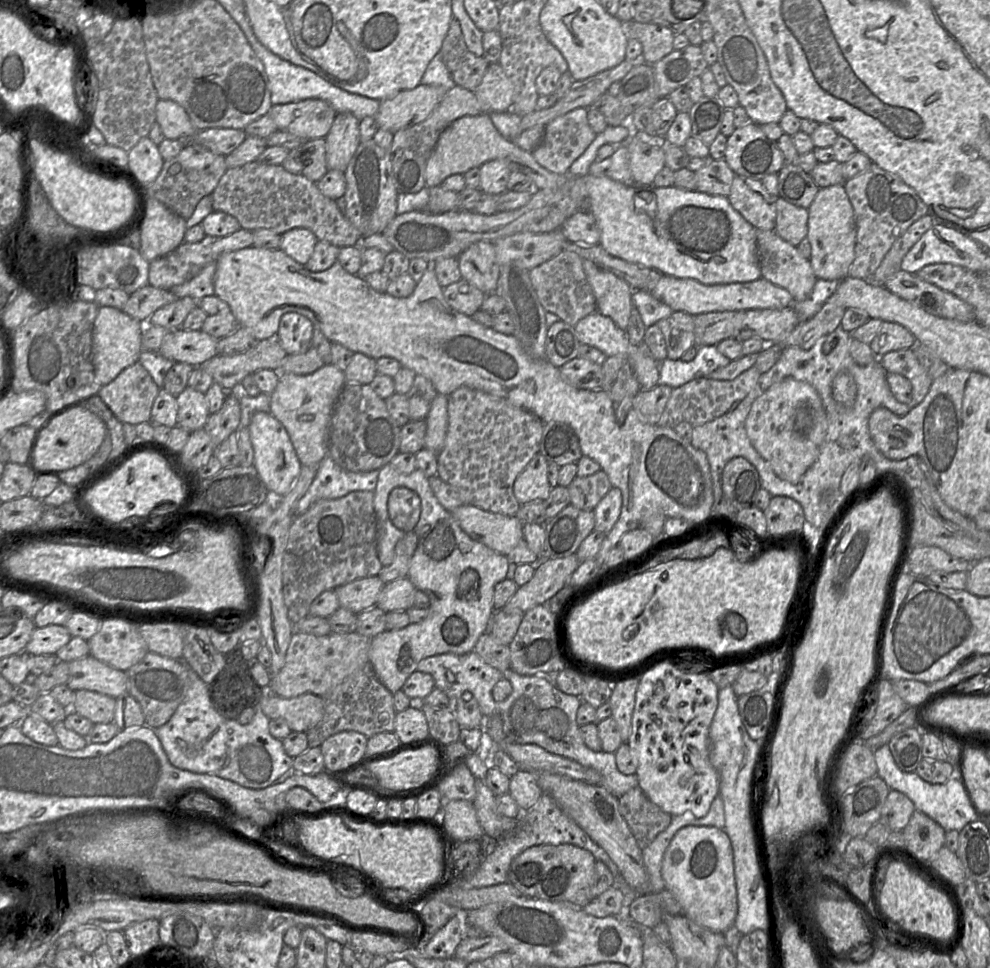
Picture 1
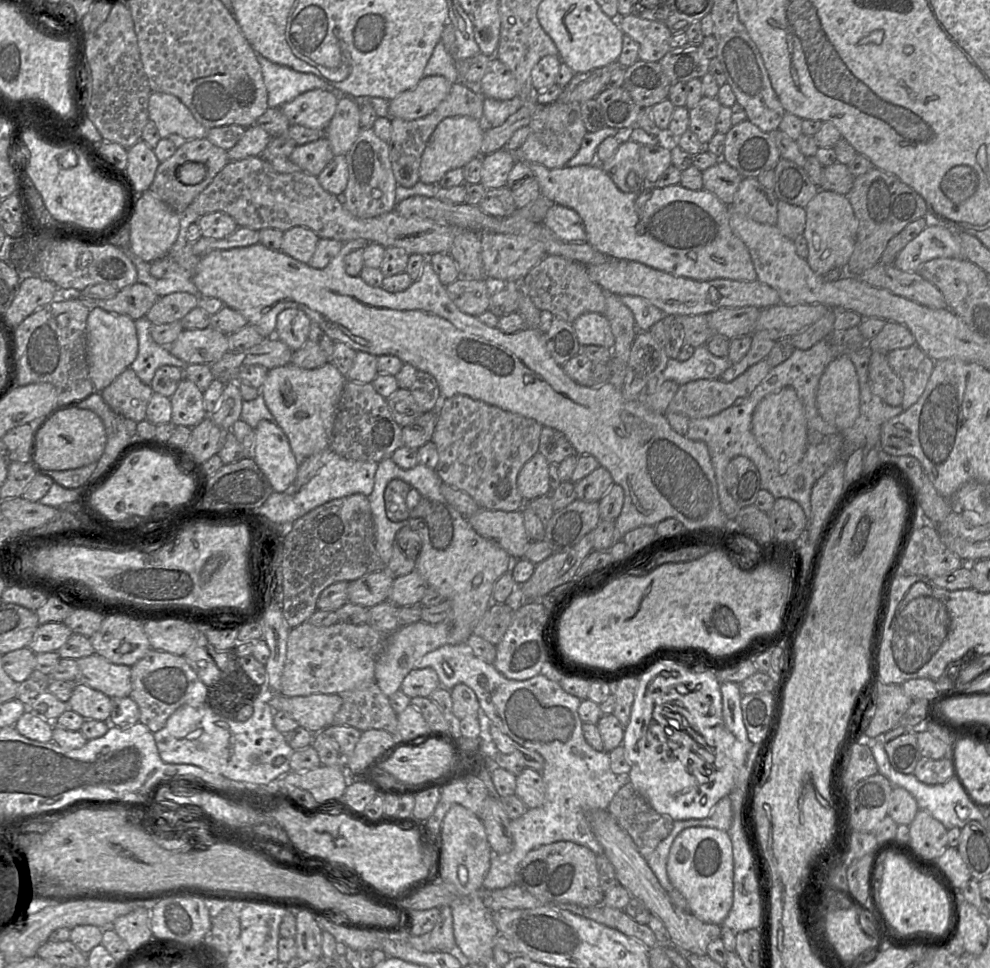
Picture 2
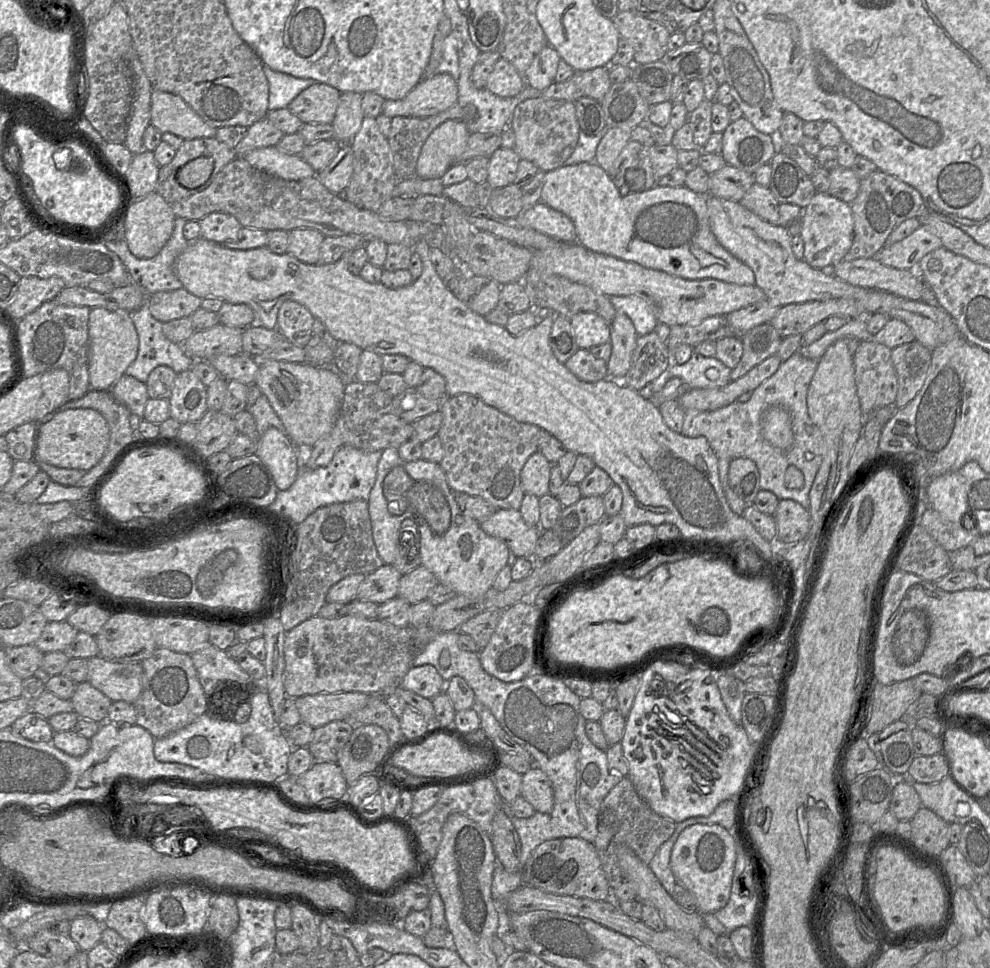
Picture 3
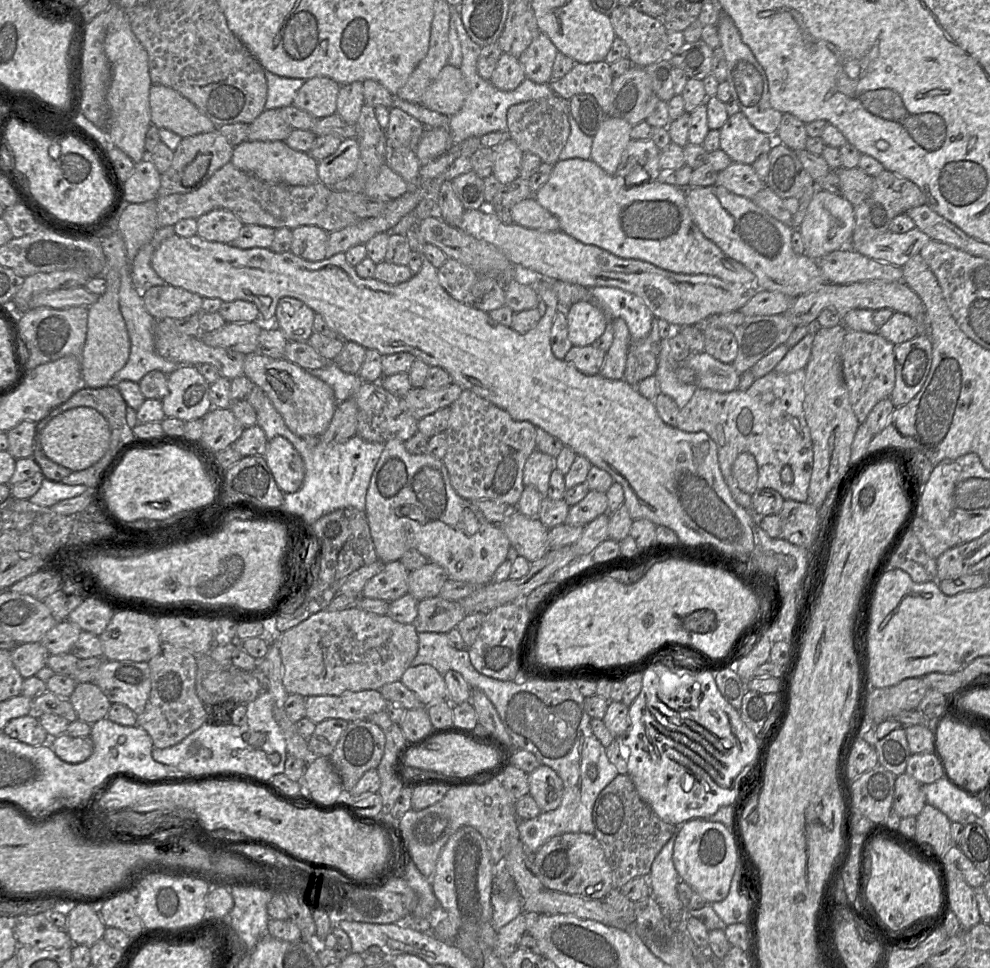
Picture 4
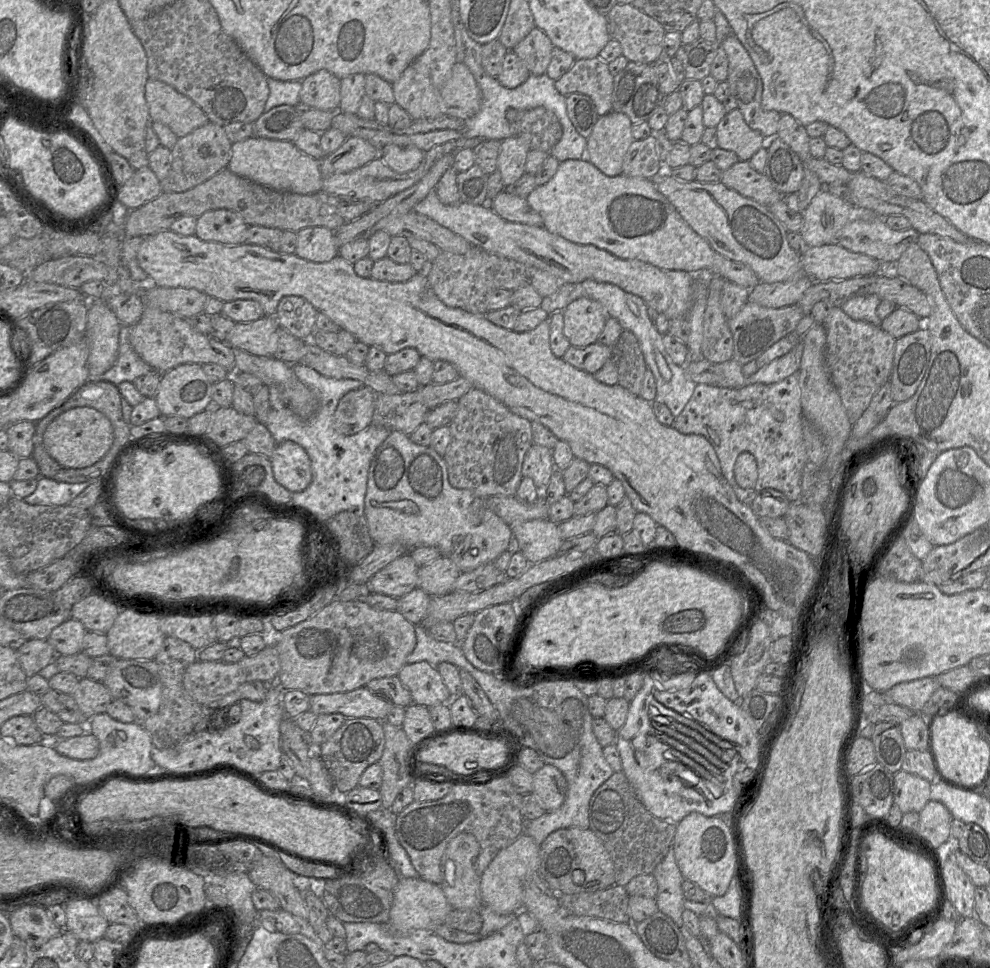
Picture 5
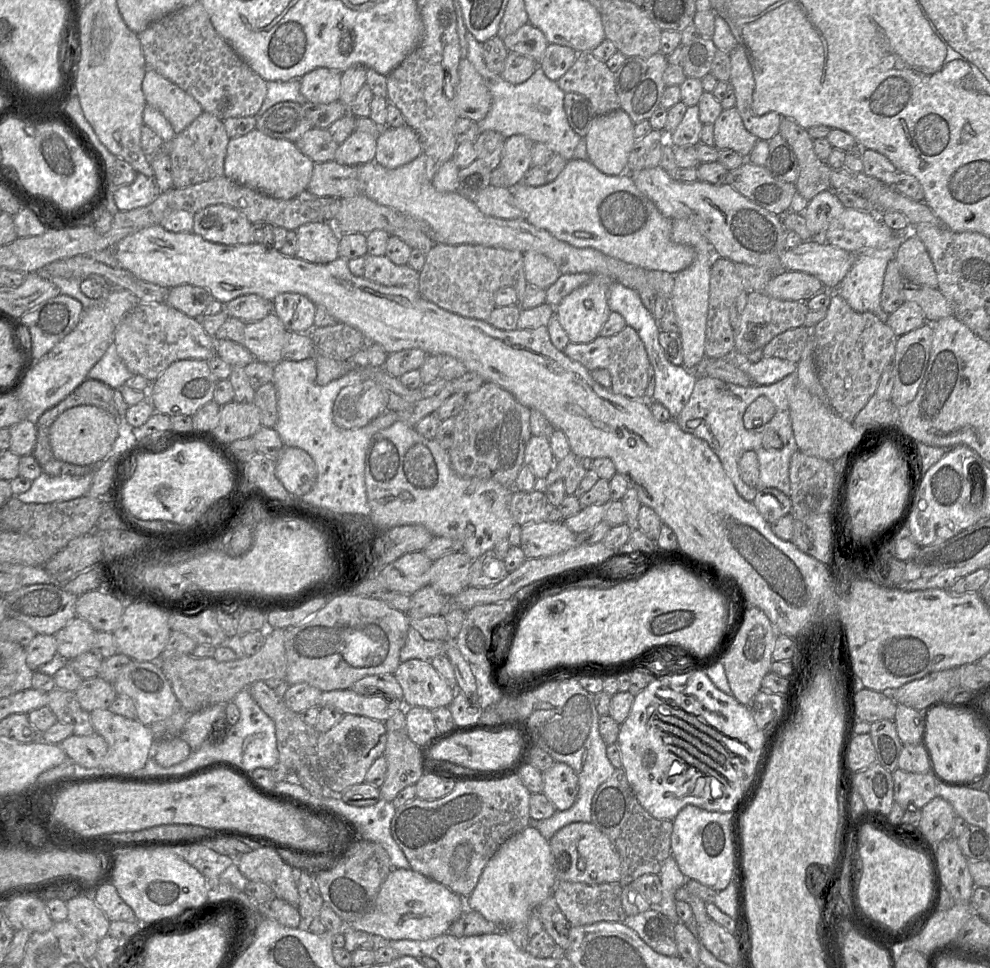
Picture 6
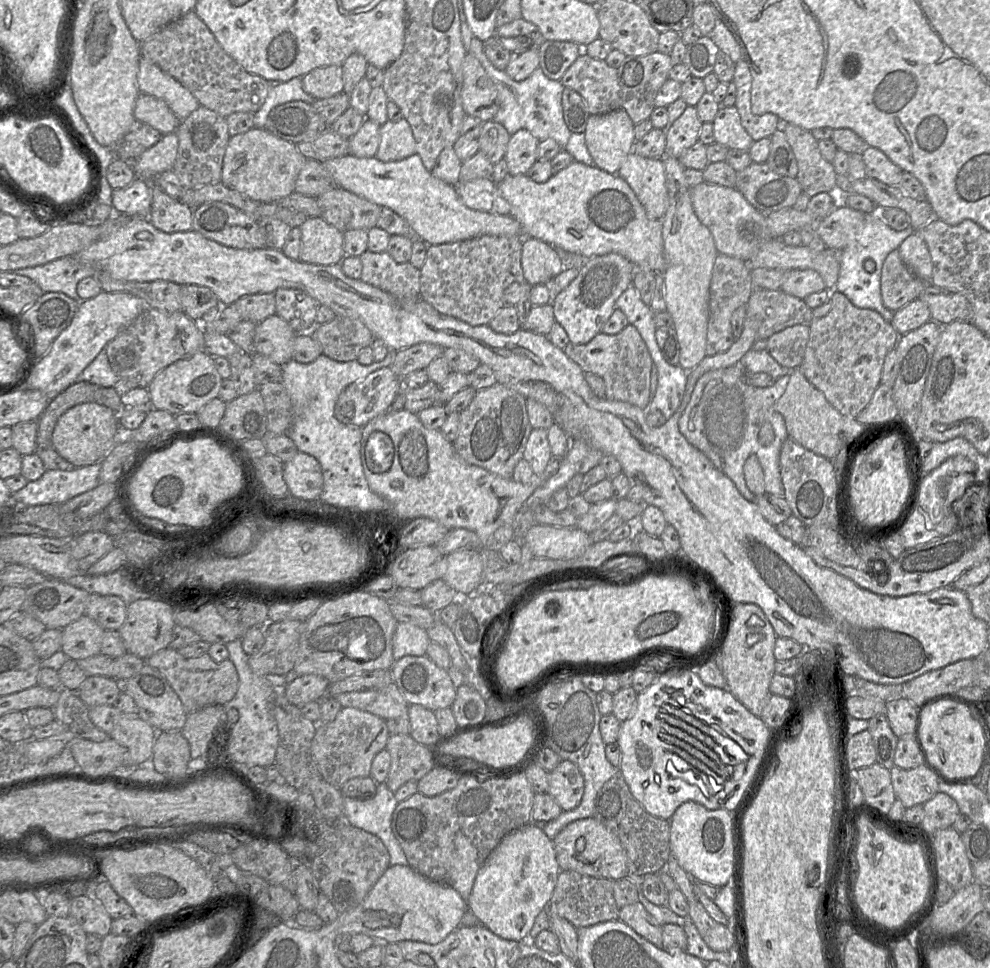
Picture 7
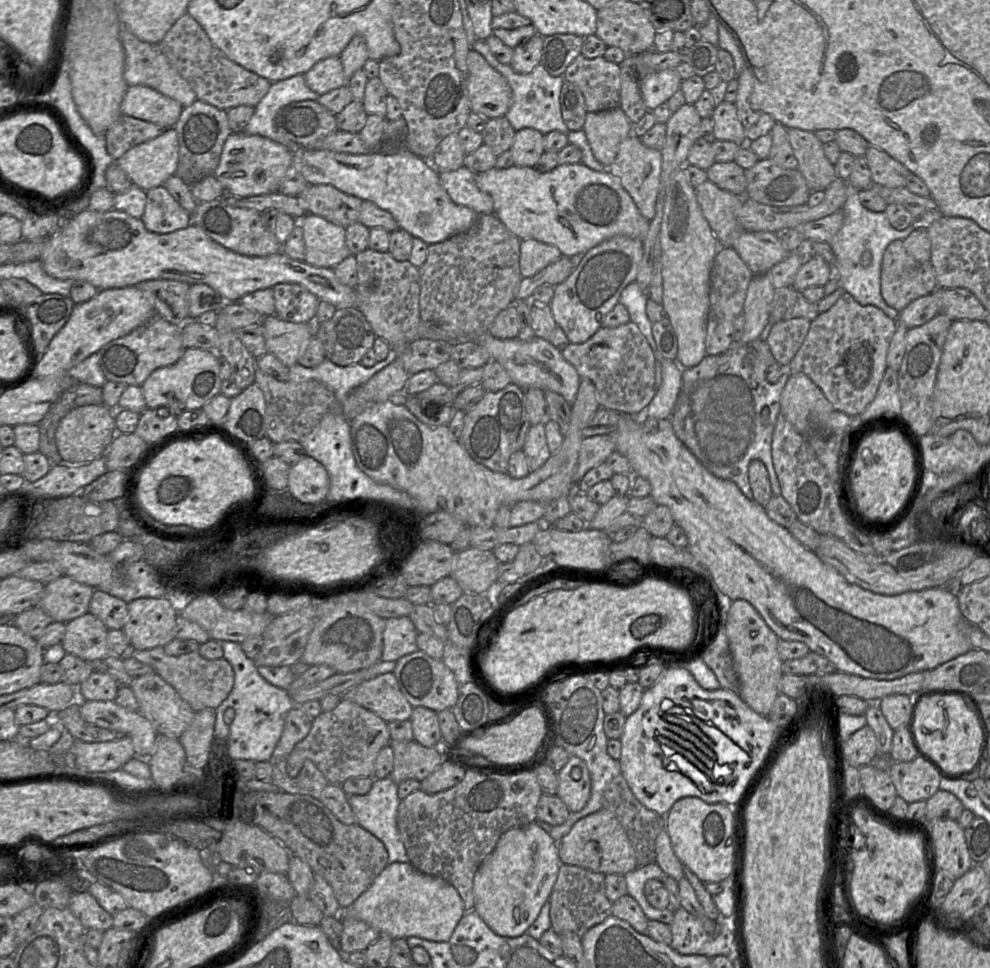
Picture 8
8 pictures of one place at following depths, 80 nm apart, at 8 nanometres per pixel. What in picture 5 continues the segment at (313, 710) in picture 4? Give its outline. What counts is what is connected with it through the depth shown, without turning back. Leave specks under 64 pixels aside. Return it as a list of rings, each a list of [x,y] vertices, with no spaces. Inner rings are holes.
[[[366,686],[349,692],[310,696],[310,711],[316,715],[340,713],[347,718],[386,720],[394,705]]]

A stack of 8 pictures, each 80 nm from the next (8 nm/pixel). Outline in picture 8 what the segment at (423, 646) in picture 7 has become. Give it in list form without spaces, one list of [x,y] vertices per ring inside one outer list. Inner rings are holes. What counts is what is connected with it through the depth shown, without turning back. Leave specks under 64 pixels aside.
[[[409,617],[386,619],[383,631],[382,661],[397,661],[401,657],[418,651],[418,631]]]

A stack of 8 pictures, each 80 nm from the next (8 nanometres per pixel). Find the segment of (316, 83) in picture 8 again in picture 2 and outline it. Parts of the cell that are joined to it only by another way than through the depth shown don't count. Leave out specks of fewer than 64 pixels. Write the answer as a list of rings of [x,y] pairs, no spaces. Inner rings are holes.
[[[313,89],[300,94],[288,103],[280,106],[290,125],[325,131],[338,104],[338,96],[334,93]]]

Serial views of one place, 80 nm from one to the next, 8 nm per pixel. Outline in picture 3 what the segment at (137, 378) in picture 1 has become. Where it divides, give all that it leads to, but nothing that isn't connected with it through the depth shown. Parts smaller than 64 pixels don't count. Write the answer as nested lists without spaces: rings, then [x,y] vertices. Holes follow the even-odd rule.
[[[123,374],[109,392],[118,402],[125,405],[131,414],[142,418],[145,405],[149,399],[145,383]]]

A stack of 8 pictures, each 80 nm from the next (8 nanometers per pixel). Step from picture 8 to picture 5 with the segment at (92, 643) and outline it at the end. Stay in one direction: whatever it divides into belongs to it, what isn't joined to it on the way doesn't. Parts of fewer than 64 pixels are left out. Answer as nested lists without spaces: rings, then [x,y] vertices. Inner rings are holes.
[[[68,618],[52,630],[48,642],[57,655],[73,655],[82,650],[82,641],[87,632],[85,626],[77,619]]]

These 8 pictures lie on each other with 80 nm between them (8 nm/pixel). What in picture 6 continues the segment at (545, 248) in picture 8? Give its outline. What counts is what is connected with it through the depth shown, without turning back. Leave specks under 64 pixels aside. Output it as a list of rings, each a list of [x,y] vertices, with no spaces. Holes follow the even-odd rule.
[[[527,251],[523,253],[523,262],[528,285],[546,290],[561,275],[553,261],[539,252]]]

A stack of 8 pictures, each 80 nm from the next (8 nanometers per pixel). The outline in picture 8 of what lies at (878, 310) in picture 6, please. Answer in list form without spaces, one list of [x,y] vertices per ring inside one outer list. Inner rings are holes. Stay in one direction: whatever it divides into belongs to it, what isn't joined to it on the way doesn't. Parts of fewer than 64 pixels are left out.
[[[851,191],[844,206],[844,222],[841,229],[829,242],[835,253],[834,276],[839,286],[849,293],[861,306],[872,305],[882,310],[889,318],[897,322],[899,312],[888,306],[881,295],[881,264],[885,249],[894,240],[904,240],[913,231],[913,226],[897,230],[890,224],[884,212],[873,212],[865,208],[858,196],[858,191]],[[864,251],[872,252],[872,262],[868,267],[861,265],[861,255]]]

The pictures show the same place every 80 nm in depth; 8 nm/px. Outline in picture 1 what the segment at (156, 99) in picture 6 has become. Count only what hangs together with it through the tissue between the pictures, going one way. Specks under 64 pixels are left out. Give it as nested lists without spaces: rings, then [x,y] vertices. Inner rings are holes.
[[[159,99],[156,108],[156,122],[166,139],[190,139],[197,129],[185,109],[172,100]]]

